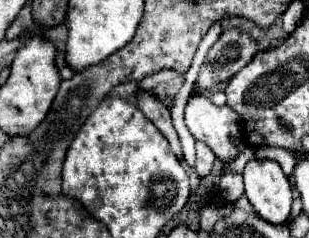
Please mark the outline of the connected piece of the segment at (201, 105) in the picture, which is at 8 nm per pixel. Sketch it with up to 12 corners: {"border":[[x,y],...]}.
{"border":[[191,95],[185,121],[223,169],[237,159],[243,119],[207,95]]}

